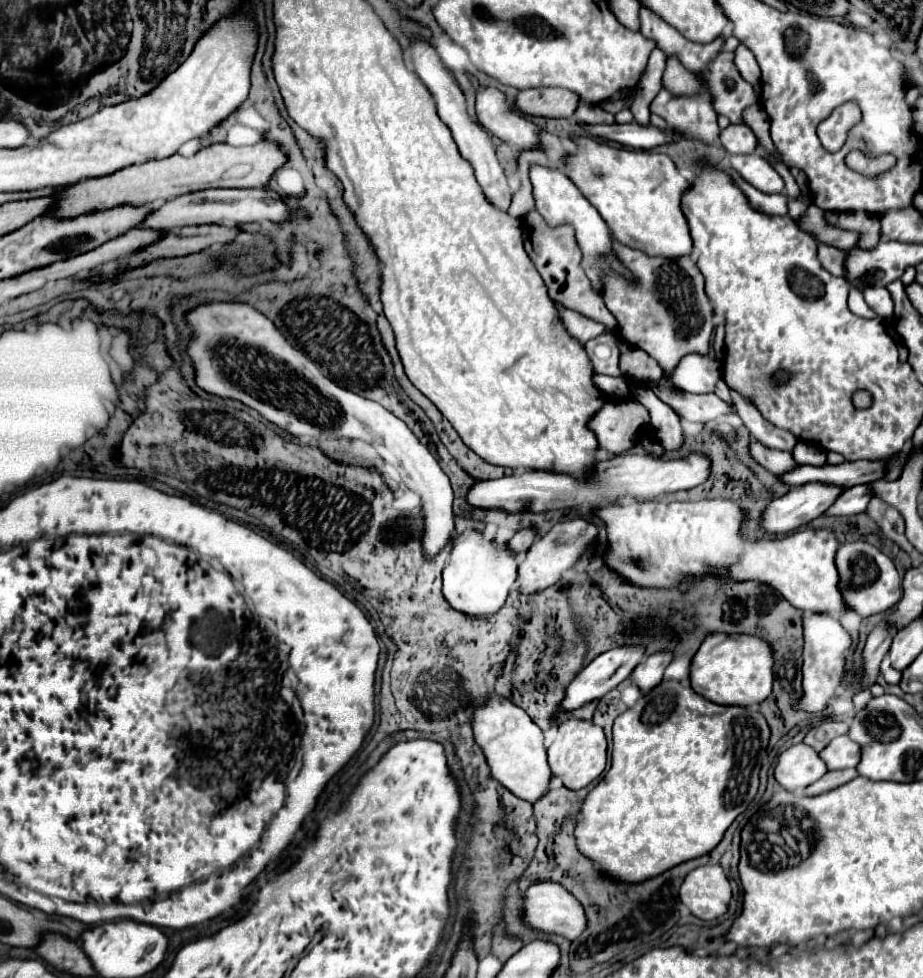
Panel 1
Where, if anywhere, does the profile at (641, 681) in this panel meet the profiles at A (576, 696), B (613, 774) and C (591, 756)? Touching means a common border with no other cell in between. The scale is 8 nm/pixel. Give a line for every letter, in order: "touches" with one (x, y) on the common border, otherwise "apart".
A: touches (635, 666)
B: touches (653, 688)
C: apart

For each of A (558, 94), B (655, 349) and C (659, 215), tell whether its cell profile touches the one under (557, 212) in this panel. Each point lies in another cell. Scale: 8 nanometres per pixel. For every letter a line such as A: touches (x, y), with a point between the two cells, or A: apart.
A: apart
B: touches (613, 269)
C: touches (584, 196)

